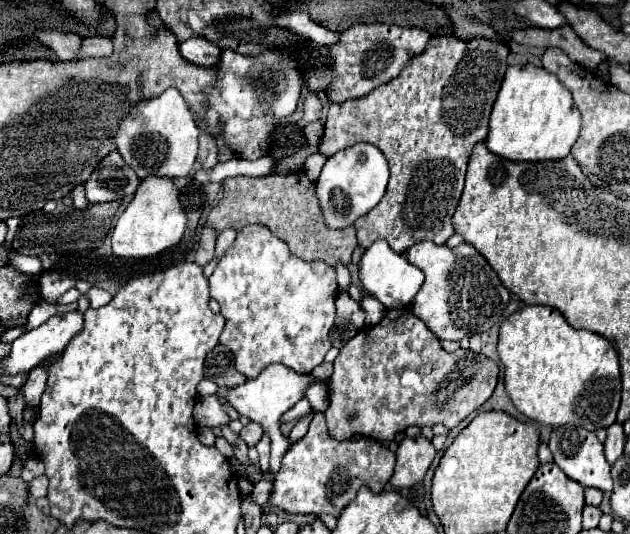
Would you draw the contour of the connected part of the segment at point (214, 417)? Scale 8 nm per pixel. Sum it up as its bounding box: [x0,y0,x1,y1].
[194,396,230,428]

